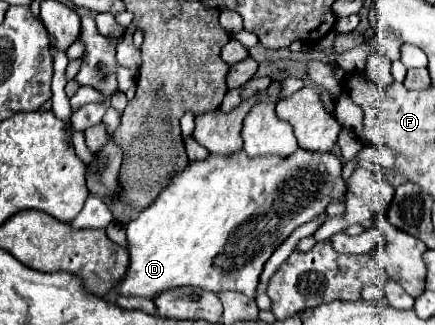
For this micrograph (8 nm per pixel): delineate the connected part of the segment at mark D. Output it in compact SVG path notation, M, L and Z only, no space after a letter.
M297 147L297 153L291 153L289 157L249 157L243 149L241 153L235 153L233 157L221 157L221 155L213 155L209 153L205 159L201 161L189 161L185 165L185 169L181 173L177 173L169 185L163 189L163 193L159 193L153 199L153 205L149 205L147 209L143 209L137 219L133 219L131 223L127 223L127 239L129 239L129 255L131 255L131 265L123 277L123 281L115 287L117 295L125 295L125 297L147 297L153 299L157 293L171 289L171 287L181 287L181 285L197 285L203 287L207 291L223 291L223 289L233 289L233 291L241 291L247 297L255 297L255 289L259 283L259 275L263 271L265 261L273 255L273 251L303 223L315 219L317 215L321 215L327 205L331 201L343 201L345 191L347 191L347 183L345 179L341 179L341 157L335 153L309 153L307 149Z

